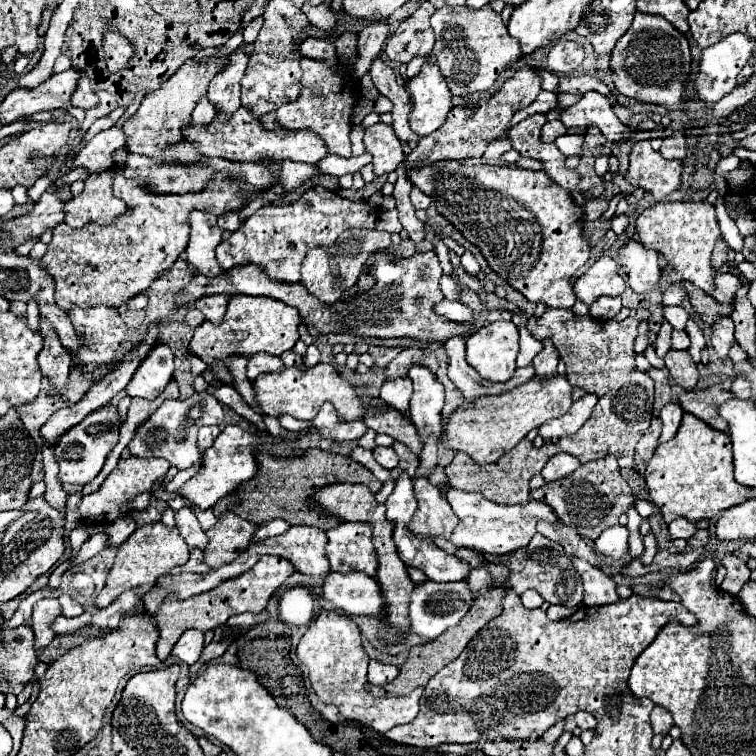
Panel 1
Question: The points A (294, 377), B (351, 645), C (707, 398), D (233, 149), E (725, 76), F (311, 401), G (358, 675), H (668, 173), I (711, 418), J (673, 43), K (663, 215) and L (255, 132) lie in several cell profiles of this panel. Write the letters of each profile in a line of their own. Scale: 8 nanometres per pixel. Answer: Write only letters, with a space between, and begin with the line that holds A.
A F
B G
C I
D L
E
H
J
K

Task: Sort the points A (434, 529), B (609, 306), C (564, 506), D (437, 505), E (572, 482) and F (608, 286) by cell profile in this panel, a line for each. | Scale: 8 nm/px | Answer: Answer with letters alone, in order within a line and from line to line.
A D
B
C E
F

